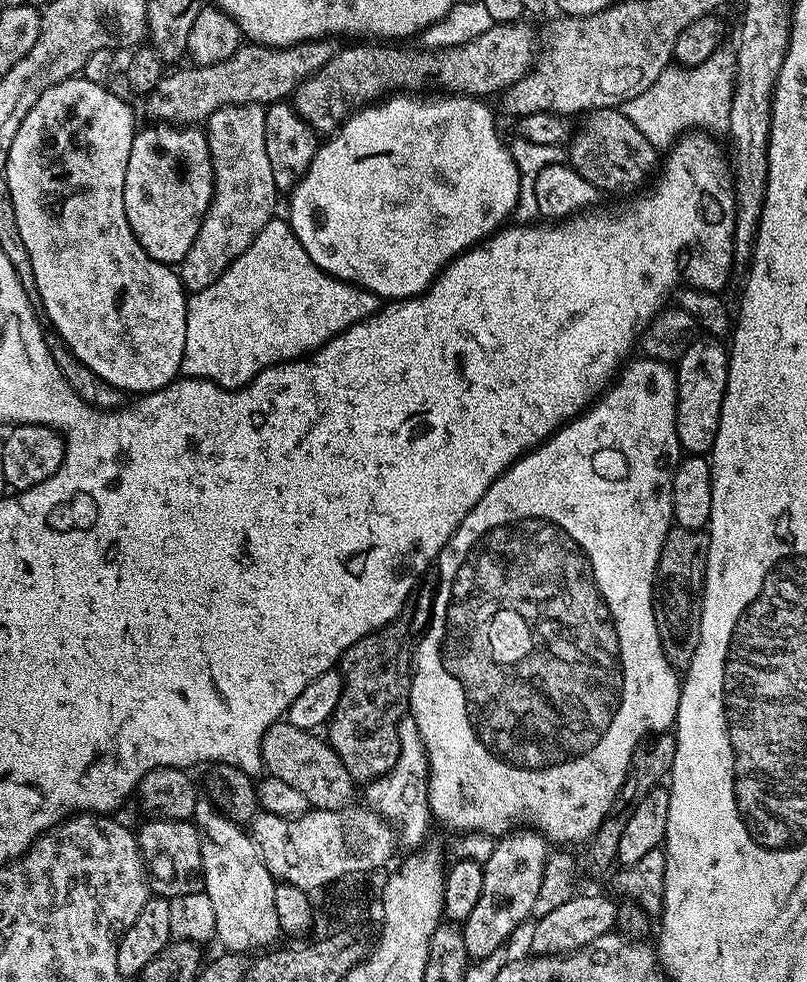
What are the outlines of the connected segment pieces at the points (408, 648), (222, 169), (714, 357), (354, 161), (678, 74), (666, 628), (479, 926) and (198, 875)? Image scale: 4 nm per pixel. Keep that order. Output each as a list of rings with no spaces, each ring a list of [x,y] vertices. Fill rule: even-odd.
[[[417,584],[402,610],[385,628],[354,642],[338,661],[344,685],[342,698],[338,698],[338,706],[327,722],[326,739],[342,758],[353,781],[377,780],[398,762],[398,726],[410,708],[414,653],[422,633],[432,621],[433,599],[433,585]]]
[[[229,104],[206,121],[215,190],[199,227],[198,238],[178,266],[180,283],[189,293],[202,290],[218,278],[254,242],[258,231],[275,215],[278,193],[265,144],[265,107],[261,104]]]
[[[696,338],[675,361],[676,374],[676,429],[681,449],[688,454],[708,454],[718,434],[722,414],[722,398],[728,381],[728,353],[719,339]]]
[[[392,94],[387,98],[375,103],[369,104],[355,112],[327,137],[328,140],[317,147],[314,154],[314,162],[310,162],[308,172],[301,178],[296,187],[292,189],[290,193],[290,199],[292,201],[288,204],[288,213],[286,213],[286,219],[292,226],[292,232],[298,238],[298,242],[302,242],[302,246],[306,250],[306,254],[310,254],[310,258],[316,263],[318,267],[324,272],[328,272],[332,276],[336,276],[339,280],[344,280],[348,284],[357,284],[360,288],[365,288],[367,292],[373,292],[374,295],[379,296],[381,301],[395,302],[397,300],[410,300],[413,296],[420,296],[422,293],[428,290],[428,287],[432,284],[433,280],[440,275],[441,270],[449,264],[456,256],[461,256],[463,252],[467,252],[469,248],[480,243],[481,240],[487,240],[493,232],[497,231],[505,223],[504,220],[507,216],[511,217],[516,210],[516,203],[520,197],[520,175],[518,174],[518,166],[514,162],[512,157],[511,147],[506,143],[503,144],[500,141],[500,136],[496,133],[496,120],[492,117],[492,112],[487,108],[483,99],[475,96],[465,96],[463,94],[440,94],[444,96],[420,96],[424,94]]]
[[[716,49],[702,63],[667,66],[646,90],[621,104],[623,116],[628,117],[658,150],[670,148],[684,131],[721,129],[729,118],[736,84],[736,55],[725,50]]]
[[[679,526],[669,528],[658,558],[656,580],[652,583],[652,609],[666,662],[677,670],[688,669],[694,650],[698,650],[707,561],[707,531]]]
[[[527,826],[509,830],[495,841],[490,858],[483,861],[482,894],[478,894],[478,903],[475,904],[470,918],[462,921],[466,950],[473,961],[484,959],[488,954],[493,954],[494,950],[507,945],[508,939],[512,936],[512,931],[532,914],[532,907],[538,896],[539,886],[542,884],[544,867],[547,864],[549,853],[549,841],[545,840],[539,832]]]
[[[148,820],[138,828],[140,856],[148,873],[148,886],[155,895],[165,898],[204,891],[201,833],[195,823],[186,820]]]

